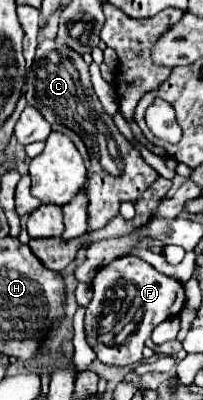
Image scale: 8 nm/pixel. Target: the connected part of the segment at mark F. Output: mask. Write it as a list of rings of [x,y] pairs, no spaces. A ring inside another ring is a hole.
[[[122,257],[104,267],[92,281],[94,299],[86,309],[86,339],[104,365],[132,365],[142,361],[142,349],[156,325],[182,311],[186,297],[180,281],[158,273],[140,257]]]

